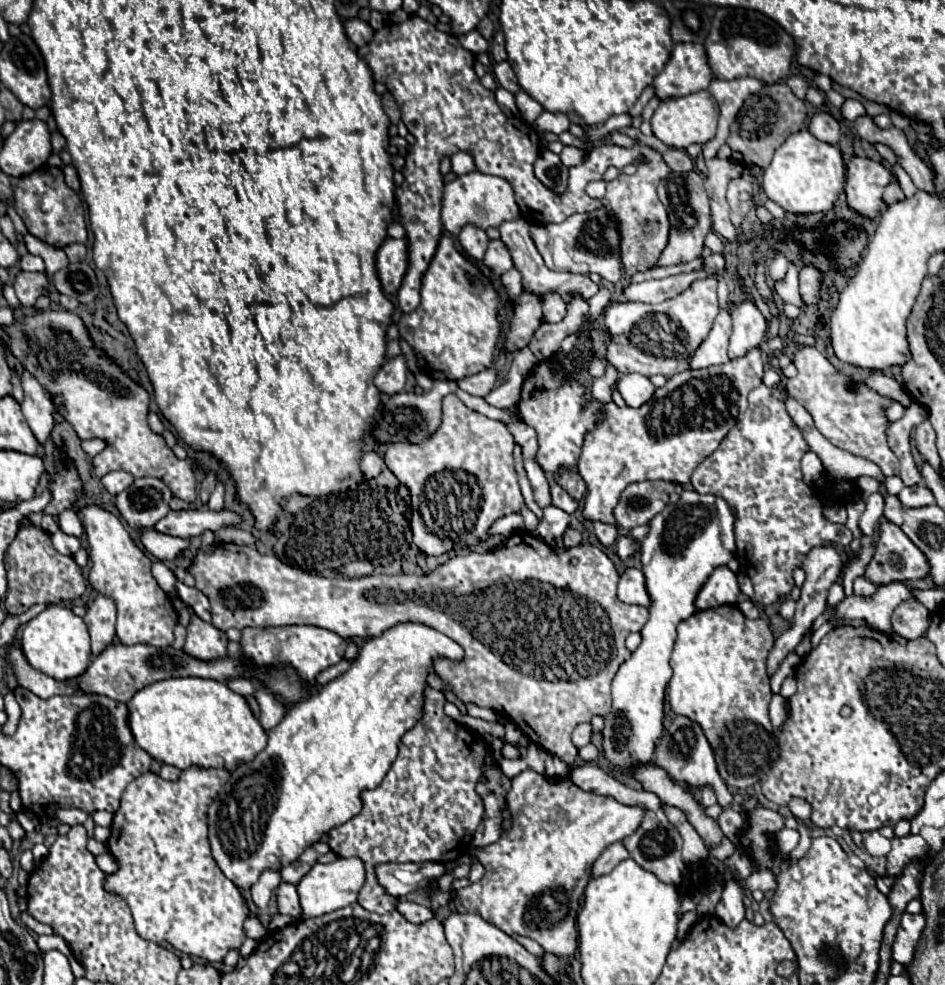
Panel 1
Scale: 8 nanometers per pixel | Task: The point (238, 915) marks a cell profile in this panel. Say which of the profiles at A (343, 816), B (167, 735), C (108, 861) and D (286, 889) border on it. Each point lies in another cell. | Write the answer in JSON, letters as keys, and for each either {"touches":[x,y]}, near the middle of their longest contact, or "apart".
{"A":{"touches":[209,842]},"B":{"touches":[206,768]},"C":{"touches":[116,860]},"D":"apart"}

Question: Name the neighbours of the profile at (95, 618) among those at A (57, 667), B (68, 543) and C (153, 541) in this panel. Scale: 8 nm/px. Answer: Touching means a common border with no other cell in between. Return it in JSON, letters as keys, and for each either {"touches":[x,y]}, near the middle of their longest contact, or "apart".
{"A":{"touches":[88,634]},"B":"apart","C":"apart"}

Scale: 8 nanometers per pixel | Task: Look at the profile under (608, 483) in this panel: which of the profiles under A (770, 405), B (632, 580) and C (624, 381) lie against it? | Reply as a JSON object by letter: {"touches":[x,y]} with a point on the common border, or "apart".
{"A":{"touches":[725,435]},"B":"apart","C":{"touches":[642,403]}}

